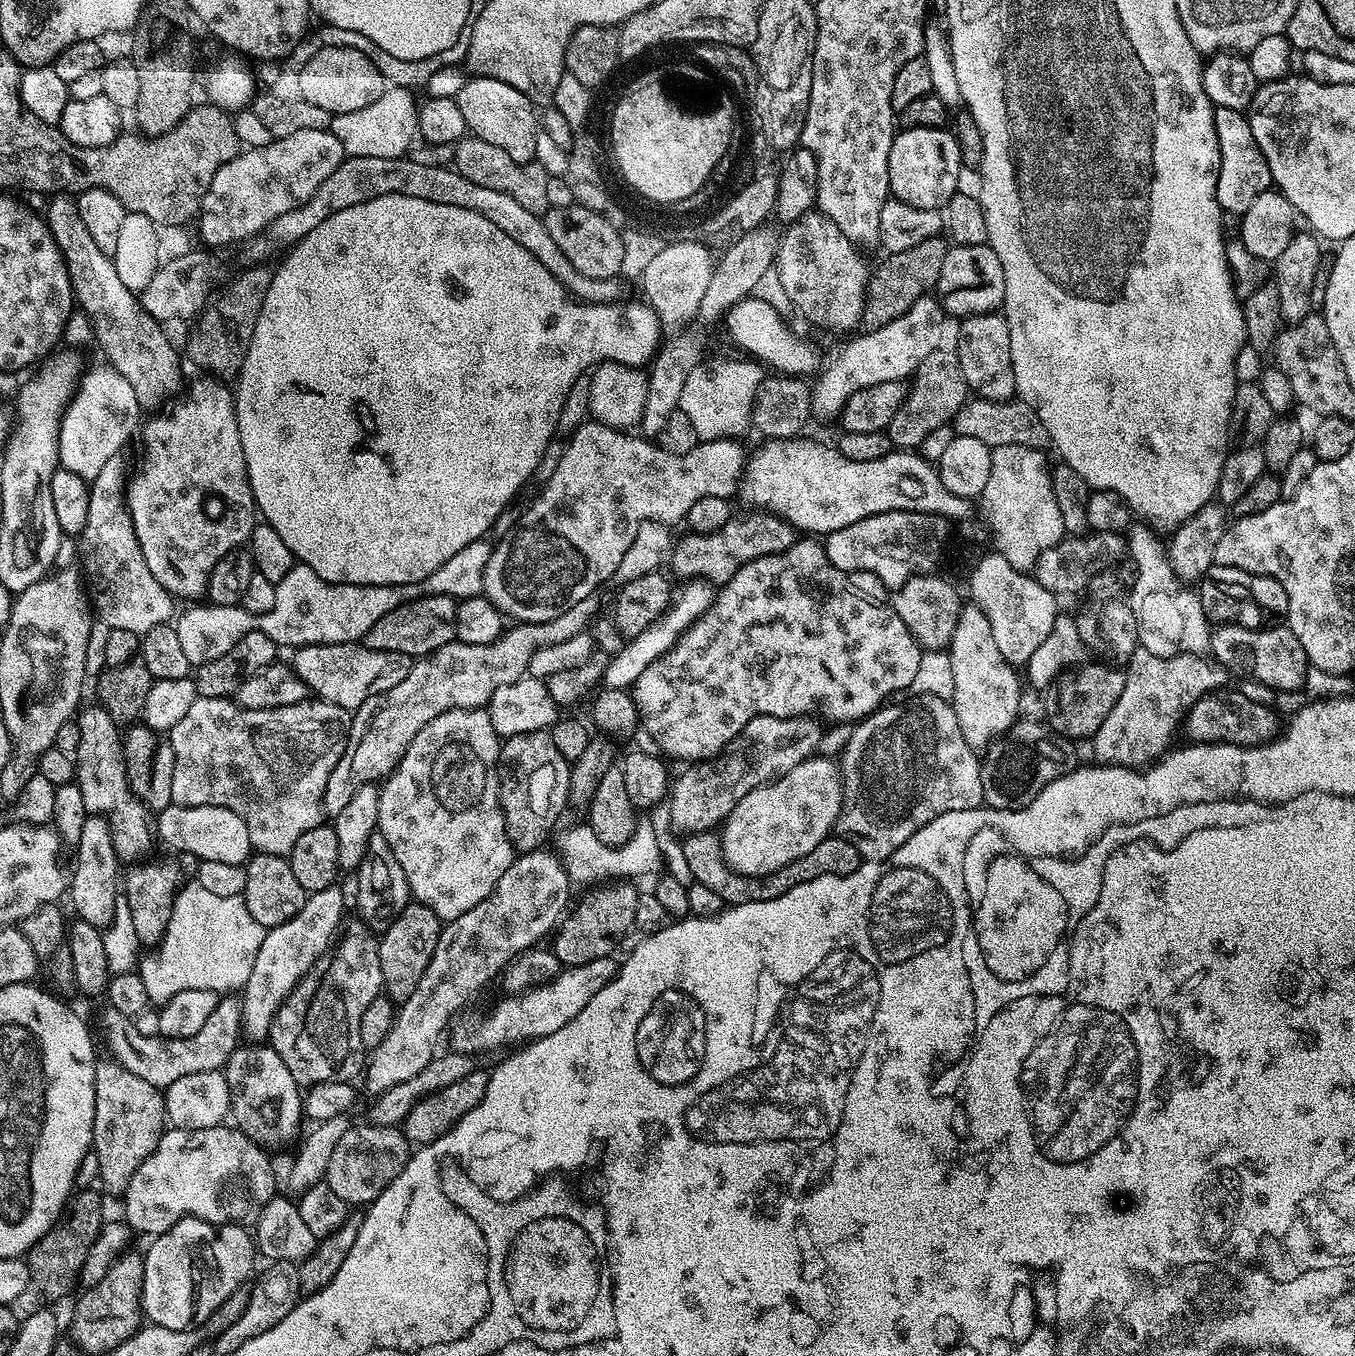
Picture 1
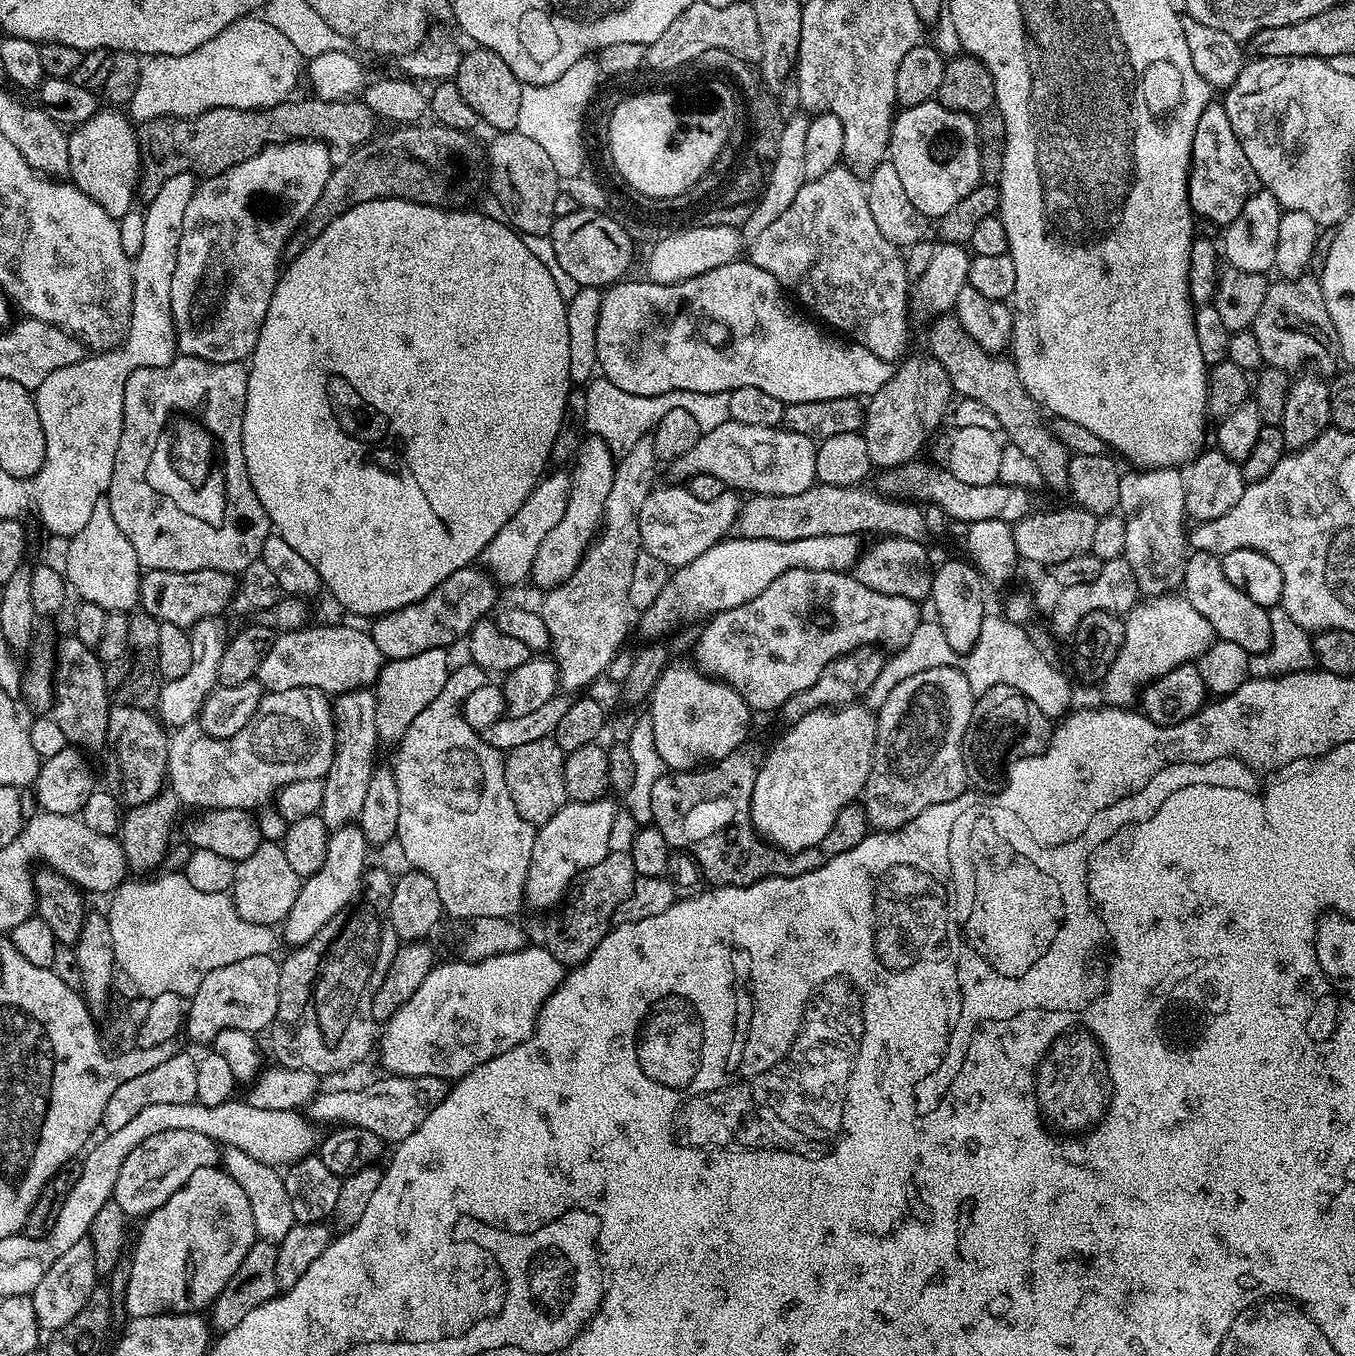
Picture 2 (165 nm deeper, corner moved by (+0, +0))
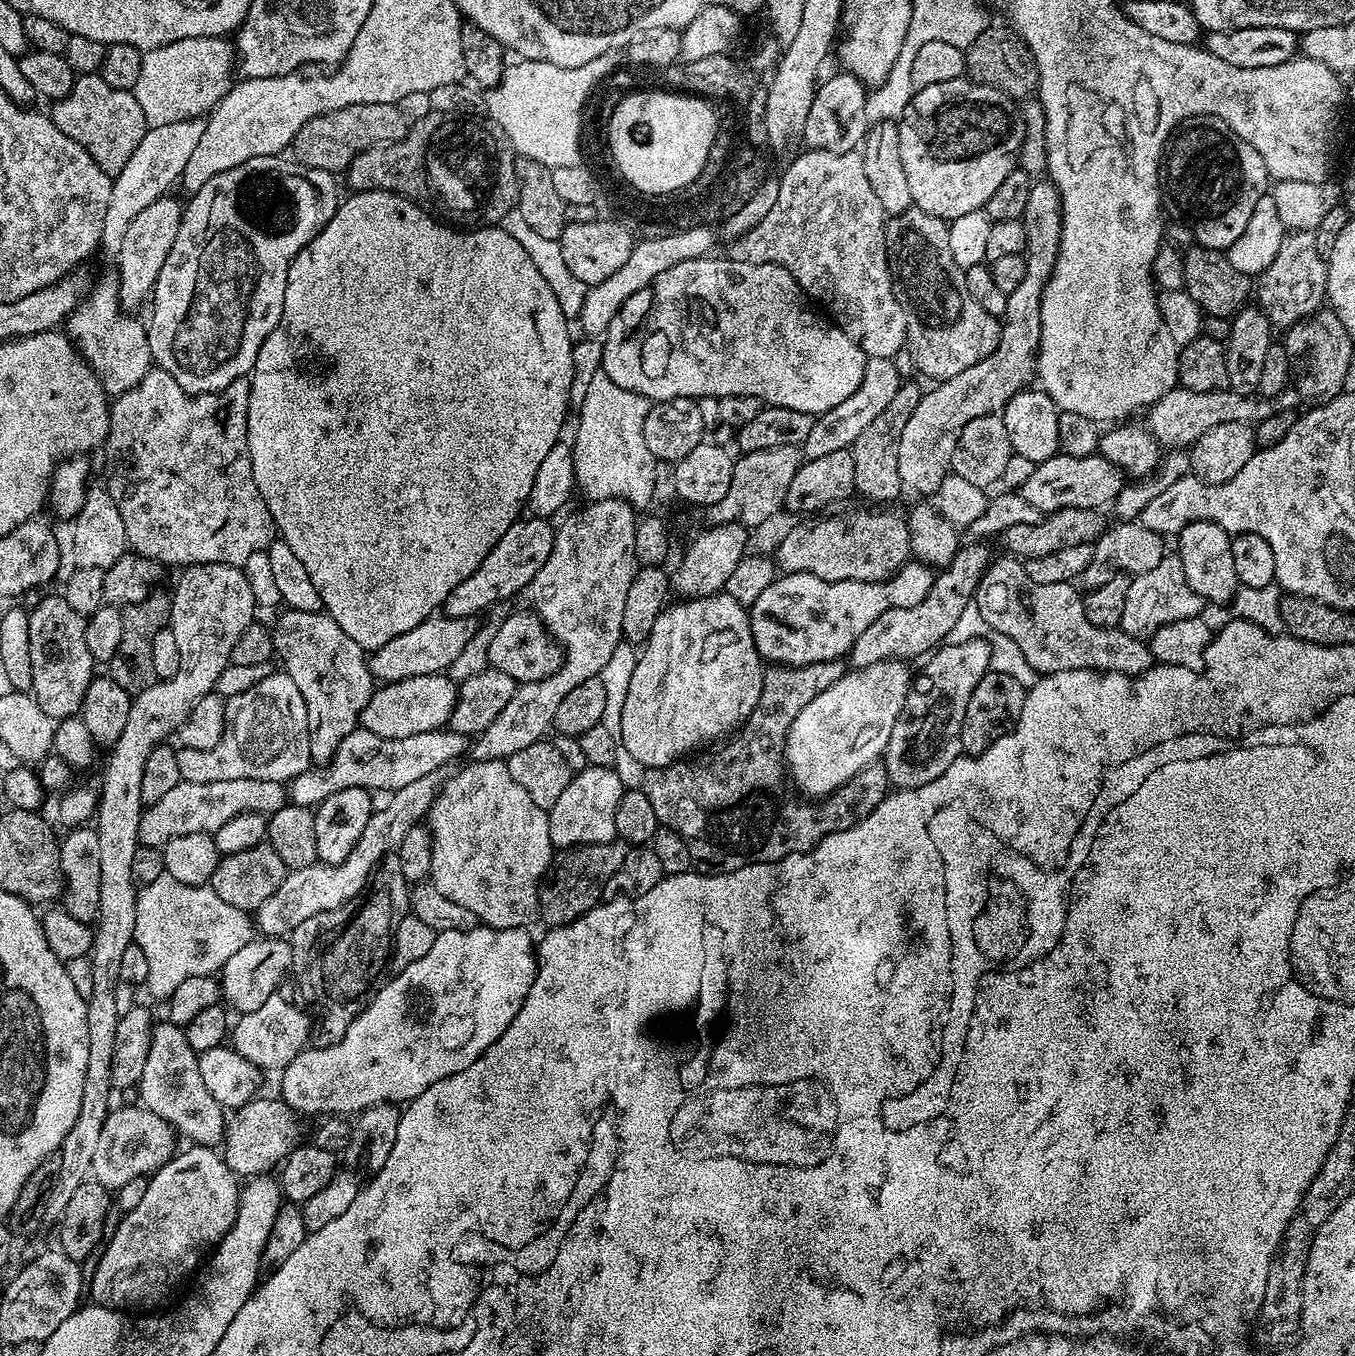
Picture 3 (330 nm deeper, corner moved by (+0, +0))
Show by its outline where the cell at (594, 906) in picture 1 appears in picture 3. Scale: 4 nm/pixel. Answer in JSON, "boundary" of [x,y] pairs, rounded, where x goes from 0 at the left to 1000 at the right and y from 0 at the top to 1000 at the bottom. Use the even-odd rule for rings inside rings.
{"boundary":[[[455,618],[449,622],[435,622],[420,628],[416,635],[408,636],[402,645],[399,656],[397,678],[405,685],[422,681],[427,676],[432,676],[436,670],[444,666],[446,654],[449,654],[452,645],[458,641],[464,623]]]}

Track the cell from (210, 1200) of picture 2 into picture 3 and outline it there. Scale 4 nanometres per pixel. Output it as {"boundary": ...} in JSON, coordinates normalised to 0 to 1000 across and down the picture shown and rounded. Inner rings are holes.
{"boundary":[[[139,845],[137,850],[131,849],[126,855],[116,861],[106,875],[106,880],[103,879],[102,882],[102,889],[86,904],[86,909],[79,912],[73,924],[72,937],[66,945],[67,958],[72,962],[90,968],[95,966],[118,966],[122,964],[120,962],[129,954],[130,949],[142,937],[144,939],[148,934],[152,925],[156,924],[173,904],[179,873],[168,862],[162,849]]]}

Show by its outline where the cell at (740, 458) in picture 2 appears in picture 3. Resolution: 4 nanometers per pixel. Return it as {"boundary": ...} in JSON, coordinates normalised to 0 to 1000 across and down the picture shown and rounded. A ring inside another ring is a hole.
{"boundary":[[[640,263],[637,271],[637,279],[633,288],[627,291],[624,296],[615,299],[613,303],[606,305],[602,313],[596,321],[596,326],[592,329],[592,333],[596,339],[605,338],[613,333],[627,330],[631,326],[636,317],[642,313],[663,289],[666,277],[661,270],[661,265]]]}

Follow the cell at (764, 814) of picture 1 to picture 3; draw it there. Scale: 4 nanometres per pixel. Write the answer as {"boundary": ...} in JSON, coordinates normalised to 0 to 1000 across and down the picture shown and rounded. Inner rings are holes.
{"boundary":[[[652,487],[645,488],[645,491],[629,493],[593,521],[582,537],[582,542],[577,549],[577,555],[582,560],[582,569],[589,580],[605,581],[606,588],[612,587],[625,575],[632,572],[637,566],[647,563],[652,558],[657,538],[660,538],[660,532],[675,501],[674,496],[670,496],[670,491],[666,487]]]}

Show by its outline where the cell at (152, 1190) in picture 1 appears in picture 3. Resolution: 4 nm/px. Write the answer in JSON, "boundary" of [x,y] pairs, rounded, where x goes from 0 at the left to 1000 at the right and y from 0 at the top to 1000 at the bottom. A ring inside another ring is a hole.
{"boundary":[[[83,816],[72,836],[72,846],[69,848],[67,867],[76,876],[92,878],[90,876],[100,870],[106,871],[111,868],[116,861],[119,861],[128,852],[131,838],[127,830],[117,824],[117,822],[114,822],[110,817],[100,816]]]}

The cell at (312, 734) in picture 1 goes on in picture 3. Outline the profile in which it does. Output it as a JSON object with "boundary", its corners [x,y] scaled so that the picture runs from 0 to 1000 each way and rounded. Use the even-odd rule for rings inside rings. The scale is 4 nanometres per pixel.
{"boundary":[[[204,494],[201,498],[195,501],[195,504],[184,507],[182,510],[178,510],[173,514],[172,521],[170,525],[170,533],[168,535],[165,544],[157,550],[155,554],[143,553],[142,552],[134,551],[130,555],[131,560],[131,568],[133,569],[133,574],[137,577],[156,577],[166,577],[170,574],[195,574],[204,575],[207,577],[214,577],[218,572],[222,572],[224,569],[228,569],[231,566],[232,561],[229,556],[229,538],[227,538],[227,530],[226,529],[226,518],[223,518],[223,509],[220,509],[220,506],[217,506],[217,503],[213,499],[212,495]]]}

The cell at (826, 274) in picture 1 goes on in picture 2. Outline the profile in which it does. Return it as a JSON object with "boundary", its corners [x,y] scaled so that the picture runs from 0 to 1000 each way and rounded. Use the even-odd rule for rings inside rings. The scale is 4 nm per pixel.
{"boundary":[[[624,122],[613,124],[610,128],[591,136],[586,149],[583,149],[583,152],[580,152],[580,155],[577,155],[577,158],[574,158],[574,161],[571,161],[571,164],[568,164],[568,167],[565,167],[565,170],[562,170],[562,173],[559,173],[559,176],[556,176],[554,178],[553,183],[555,184],[552,187],[551,186],[551,189],[554,195],[568,201],[576,209],[576,212],[579,213],[579,216],[584,217],[585,219],[587,218],[600,230],[599,232],[603,237],[609,236],[612,239],[612,240],[610,240],[612,243],[618,242],[618,243],[614,243],[616,243],[618,246],[624,245],[622,246],[624,249],[628,249],[632,254],[642,257],[648,264],[656,267],[661,267],[668,262],[667,256],[670,254],[670,221],[672,224],[670,198],[667,195],[666,190],[664,190],[666,189],[665,184],[657,178],[654,178],[654,176],[651,176],[651,170],[648,170],[648,167],[645,164],[645,161],[642,161],[638,147],[639,139],[636,135],[635,131],[627,126]]]}

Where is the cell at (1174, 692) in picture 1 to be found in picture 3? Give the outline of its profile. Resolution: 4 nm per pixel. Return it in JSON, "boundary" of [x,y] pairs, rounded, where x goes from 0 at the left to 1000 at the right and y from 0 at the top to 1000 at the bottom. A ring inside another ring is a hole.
{"boundary":[[[860,409],[850,420],[836,424],[831,435],[831,448],[828,450],[826,462],[837,471],[846,473],[861,460],[878,457],[886,454],[890,443],[876,431],[872,414],[868,409]]]}

